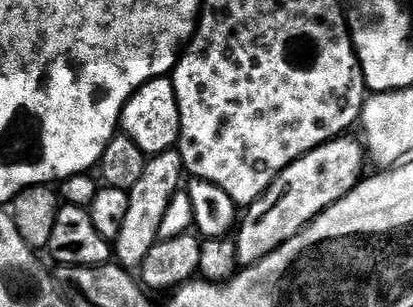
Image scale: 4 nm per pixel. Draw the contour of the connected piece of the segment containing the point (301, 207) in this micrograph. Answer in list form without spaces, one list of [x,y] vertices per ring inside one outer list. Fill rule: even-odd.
[[[340,136],[320,144],[284,168],[264,194],[244,209],[245,216],[242,215],[237,228],[239,232],[235,234],[238,265],[254,264],[274,252],[283,241],[291,239],[318,213],[342,200],[360,183],[363,148],[356,139],[355,142],[351,136]]]

